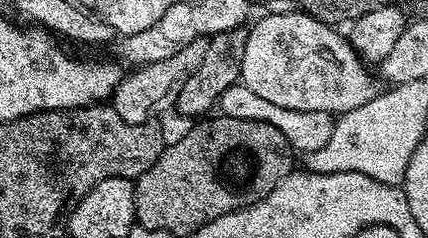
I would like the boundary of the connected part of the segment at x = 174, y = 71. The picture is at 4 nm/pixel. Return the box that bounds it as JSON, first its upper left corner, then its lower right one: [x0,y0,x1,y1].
[112,40,205,125]

